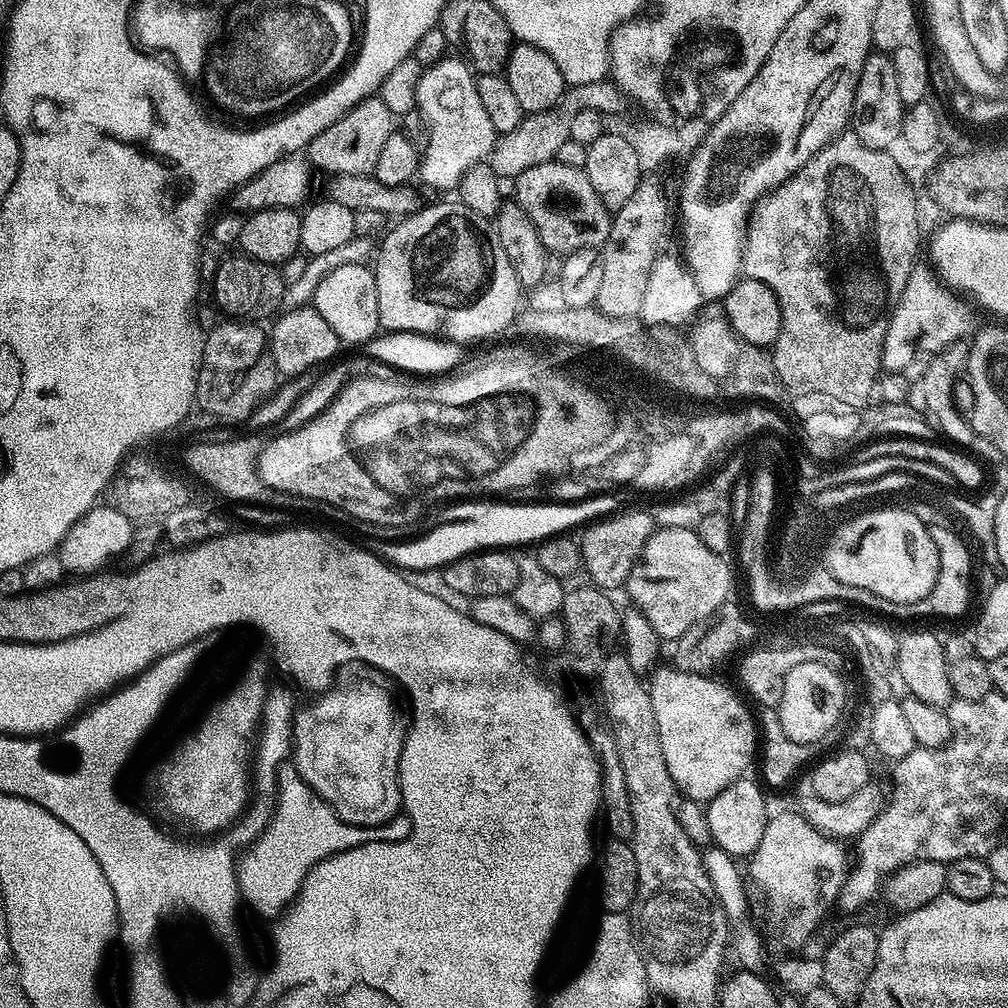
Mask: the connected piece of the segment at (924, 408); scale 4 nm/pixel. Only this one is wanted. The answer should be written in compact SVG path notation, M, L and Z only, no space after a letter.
M961 338L956 340L949 348L943 348L942 351L935 353L931 357L932 360L928 365L924 368L924 373L921 374L920 377L917 378L916 381L911 381L910 387L906 392L906 400L907 403L912 406L914 410L917 411L922 419L929 424L930 427L934 428L937 433L942 437L949 436L951 443L953 445L959 446L961 449L967 450L972 456L979 458L981 461L987 462L989 460L989 465L994 466L1001 459L1000 451L998 450L998 446L994 446L994 442L990 442L986 438L982 438L982 434L978 434L973 430L972 425L970 423L969 417L967 415L964 416L962 413L956 409L956 379L961 379L962 373L967 369L968 366L968 349L970 347L969 341L967 339Z

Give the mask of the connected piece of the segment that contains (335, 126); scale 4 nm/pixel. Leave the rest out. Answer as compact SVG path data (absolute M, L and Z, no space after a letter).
M379 95L368 96L309 142L306 159L313 169L321 168L325 174L371 176L378 166L382 145L394 130L392 123L394 117L386 110L386 102L382 102Z

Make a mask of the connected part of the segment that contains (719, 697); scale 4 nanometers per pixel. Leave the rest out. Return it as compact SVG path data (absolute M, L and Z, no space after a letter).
M683 666L658 668L651 673L648 693L654 702L654 718L658 722L658 738L662 738L662 754L666 754L666 770L670 770L670 778L674 778L677 789L687 799L707 802L747 773L744 771L751 766L752 755L758 752L757 721L753 713L752 716L748 713L747 706L722 681L711 680L711 675L689 672Z

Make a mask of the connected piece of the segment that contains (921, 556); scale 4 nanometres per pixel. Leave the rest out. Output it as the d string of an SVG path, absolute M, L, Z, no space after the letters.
M907 507L880 508L841 523L830 554L834 578L846 587L861 588L895 604L926 598L938 578L938 550L928 529Z

